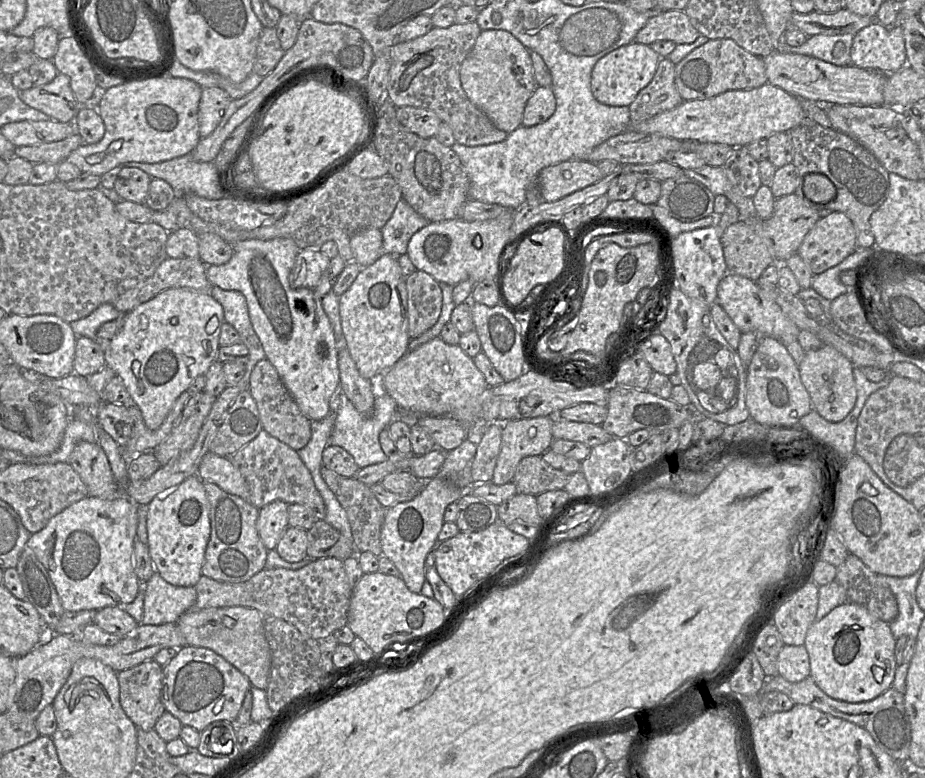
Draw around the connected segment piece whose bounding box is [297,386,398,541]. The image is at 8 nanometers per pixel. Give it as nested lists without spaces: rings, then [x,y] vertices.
[[[341,386],[340,399],[341,406],[338,413],[328,411],[325,418],[311,421],[311,439],[308,444],[298,450],[297,453],[309,470],[314,485],[324,501],[326,508],[324,521],[336,529],[341,536],[345,537],[349,541],[353,541],[351,527],[346,512],[321,476],[320,470],[322,466],[322,454],[326,446],[330,444],[340,446],[350,453],[359,469],[385,462],[388,457],[381,448],[379,435],[382,430],[388,428],[390,423],[398,417],[398,406],[393,398],[391,398],[385,391],[379,389],[379,387],[378,395],[374,400],[373,412],[370,416],[364,416],[356,410],[354,405],[348,400],[342,391]]]

